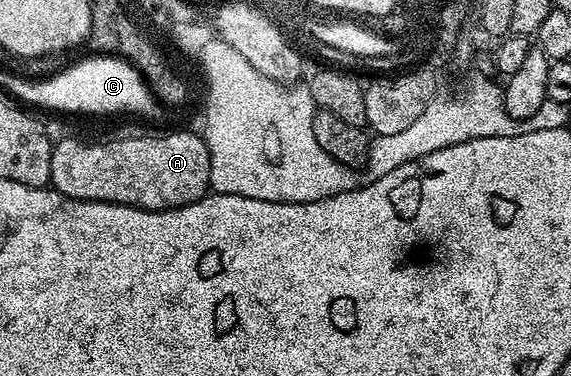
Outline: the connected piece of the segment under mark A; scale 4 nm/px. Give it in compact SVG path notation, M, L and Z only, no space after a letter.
M174 130L171 132L171 134L130 134L127 136L127 138L110 138L107 140L107 142L85 142L85 140L82 138L62 138L59 140L59 142L57 139L57 141L53 143L53 148L54 151L52 152L52 168L50 169L50 186L55 190L59 190L59 192L61 192L64 196L68 196L69 198L79 198L82 202L115 202L121 206L135 206L141 210L175 210L177 206L187 206L196 200L205 198L208 191L210 190L210 153L206 147L206 139L201 133L193 134L193 132L190 130Z

